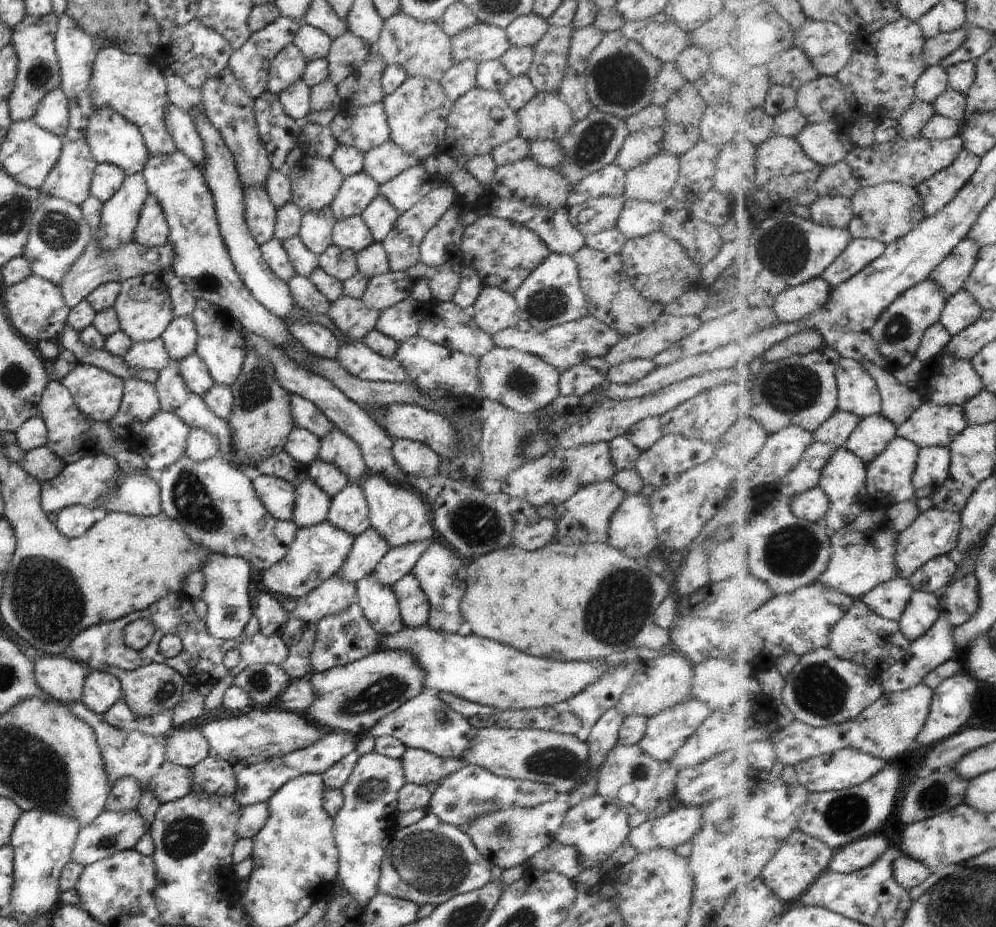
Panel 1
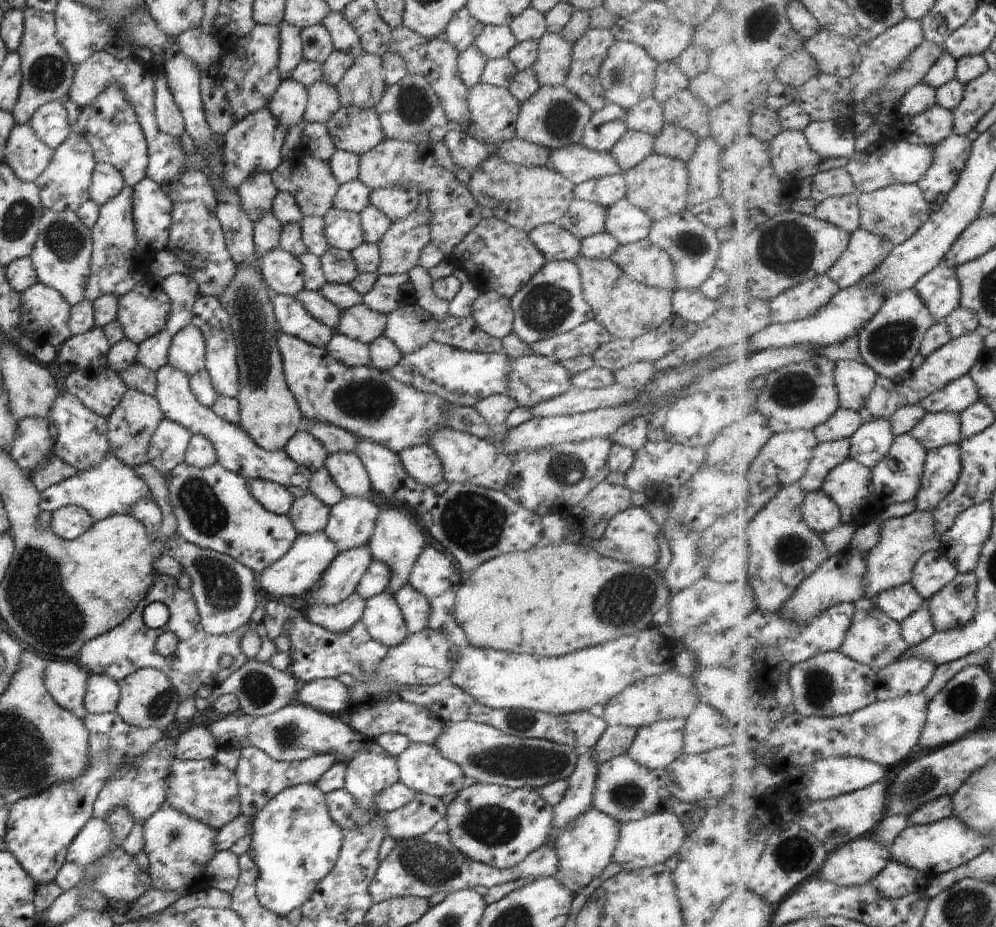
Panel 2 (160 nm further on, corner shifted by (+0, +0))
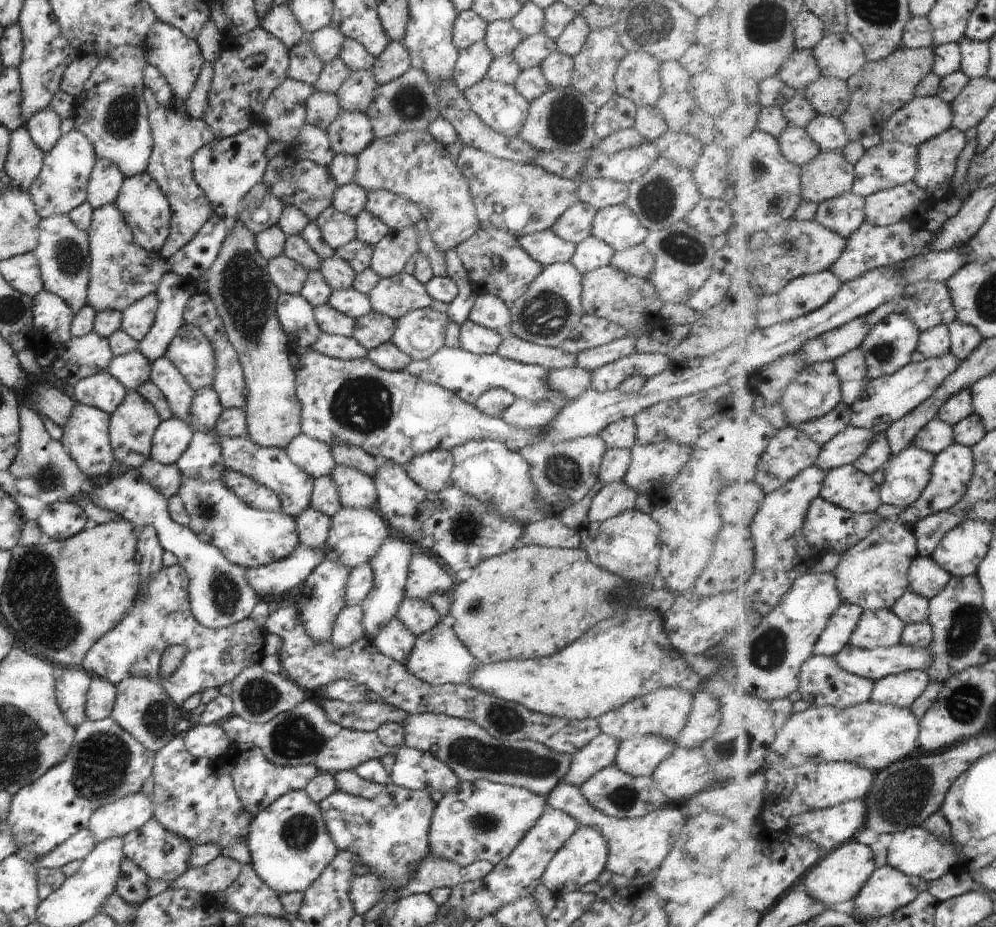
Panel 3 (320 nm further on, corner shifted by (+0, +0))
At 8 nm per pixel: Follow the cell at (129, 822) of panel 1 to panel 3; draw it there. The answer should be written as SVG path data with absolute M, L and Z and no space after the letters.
M82 829L61 842L56 849L45 854L43 857L38 857L37 860L31 860L28 853L19 854L20 857L32 862L34 866L42 869L59 869L65 864L78 859L86 858L87 854L92 852L96 846L93 842L93 836L90 829Z

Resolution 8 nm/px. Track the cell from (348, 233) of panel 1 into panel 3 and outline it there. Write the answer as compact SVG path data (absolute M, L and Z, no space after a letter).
M330 205L314 222L321 227L322 238L336 250L356 239L354 219Z

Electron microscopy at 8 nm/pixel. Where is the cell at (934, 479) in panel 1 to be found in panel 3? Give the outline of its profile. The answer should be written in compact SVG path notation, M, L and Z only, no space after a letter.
M958 442L954 443L949 449L937 455L937 461L933 468L933 481L921 496L921 500L902 511L899 518L917 528L921 520L954 508L966 496L974 480L975 472L976 463L973 448Z

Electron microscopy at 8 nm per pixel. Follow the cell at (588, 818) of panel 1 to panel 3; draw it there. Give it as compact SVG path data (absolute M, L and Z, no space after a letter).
M579 825L574 834L566 841L566 844L558 850L549 862L541 883L556 897L566 892L578 891L588 882L595 883L605 869L608 851L607 840L598 829Z

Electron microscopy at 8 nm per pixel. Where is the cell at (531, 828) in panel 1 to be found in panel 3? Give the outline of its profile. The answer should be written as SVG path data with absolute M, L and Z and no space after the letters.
M486 779L460 781L437 802L429 826L429 854L461 867L476 861L502 862L542 816L547 803L542 795L522 787Z

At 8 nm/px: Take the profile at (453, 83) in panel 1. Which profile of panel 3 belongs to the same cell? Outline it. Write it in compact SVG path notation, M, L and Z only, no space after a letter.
M483 40L460 49L453 74L455 85L464 91L480 82L486 78L493 60L494 56Z

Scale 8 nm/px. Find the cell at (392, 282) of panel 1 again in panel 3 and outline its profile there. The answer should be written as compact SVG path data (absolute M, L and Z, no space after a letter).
M405 272L381 278L367 297L374 311L394 320L410 311L429 307L433 302L425 284Z

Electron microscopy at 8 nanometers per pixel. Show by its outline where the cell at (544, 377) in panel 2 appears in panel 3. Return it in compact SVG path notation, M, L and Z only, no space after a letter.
M578 366L550 369L547 373L547 383L551 389L571 399L591 387L591 372Z

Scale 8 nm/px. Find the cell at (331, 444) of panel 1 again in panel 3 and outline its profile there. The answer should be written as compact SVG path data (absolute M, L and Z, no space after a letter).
M338 464L330 477L337 486L343 507L378 511L378 493L372 477L362 471Z

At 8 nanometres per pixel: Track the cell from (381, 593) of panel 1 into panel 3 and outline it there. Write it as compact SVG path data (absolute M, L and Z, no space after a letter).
M396 617L391 618L378 631L372 639L374 646L378 650L395 660L397 663L404 664L416 642L415 634Z

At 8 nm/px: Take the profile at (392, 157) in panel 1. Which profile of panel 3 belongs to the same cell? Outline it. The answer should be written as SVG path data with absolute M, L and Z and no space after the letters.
M427 130L375 138L357 154L357 163L355 183L364 190L390 191L418 206L439 251L445 253L450 247L456 248L480 228L464 175L448 148Z

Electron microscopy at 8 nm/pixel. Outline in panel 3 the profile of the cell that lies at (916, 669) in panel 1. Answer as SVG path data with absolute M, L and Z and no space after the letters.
M909 670L905 673L890 675L881 681L877 681L877 689L873 692L872 701L885 705L911 708L918 698L926 692L931 682L930 673L925 670Z

